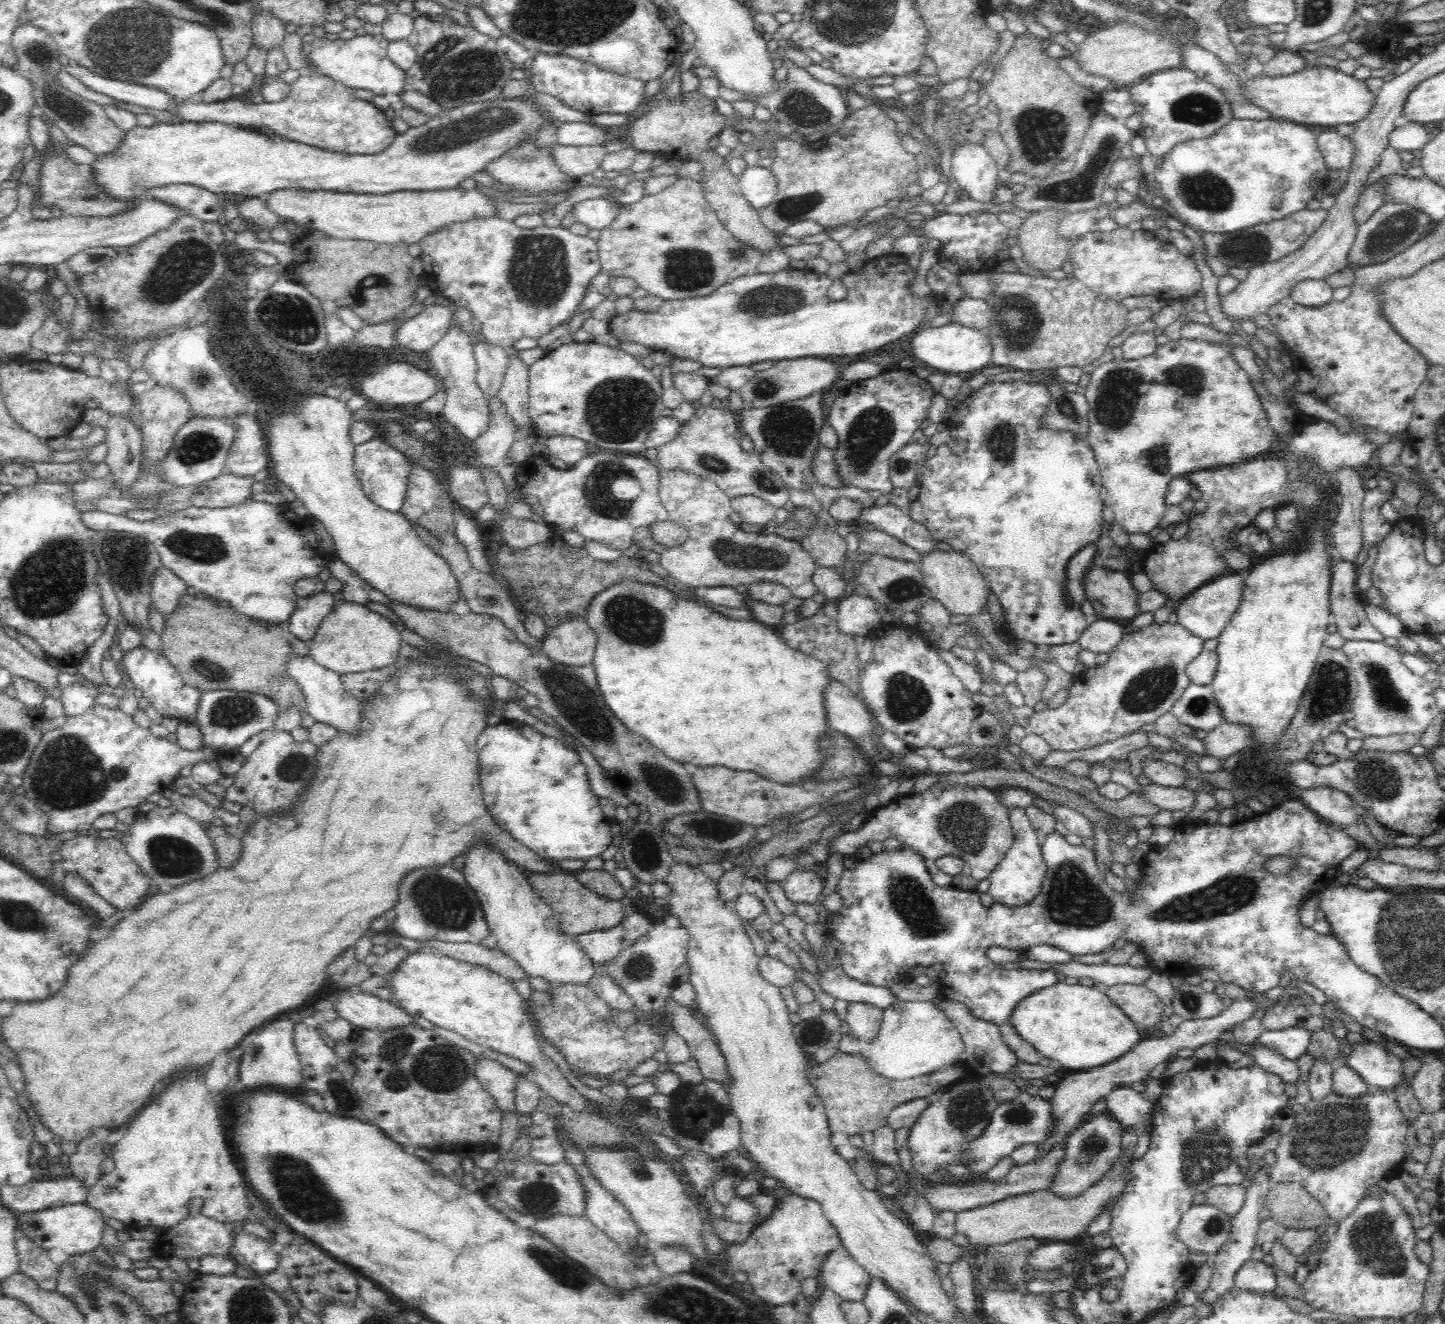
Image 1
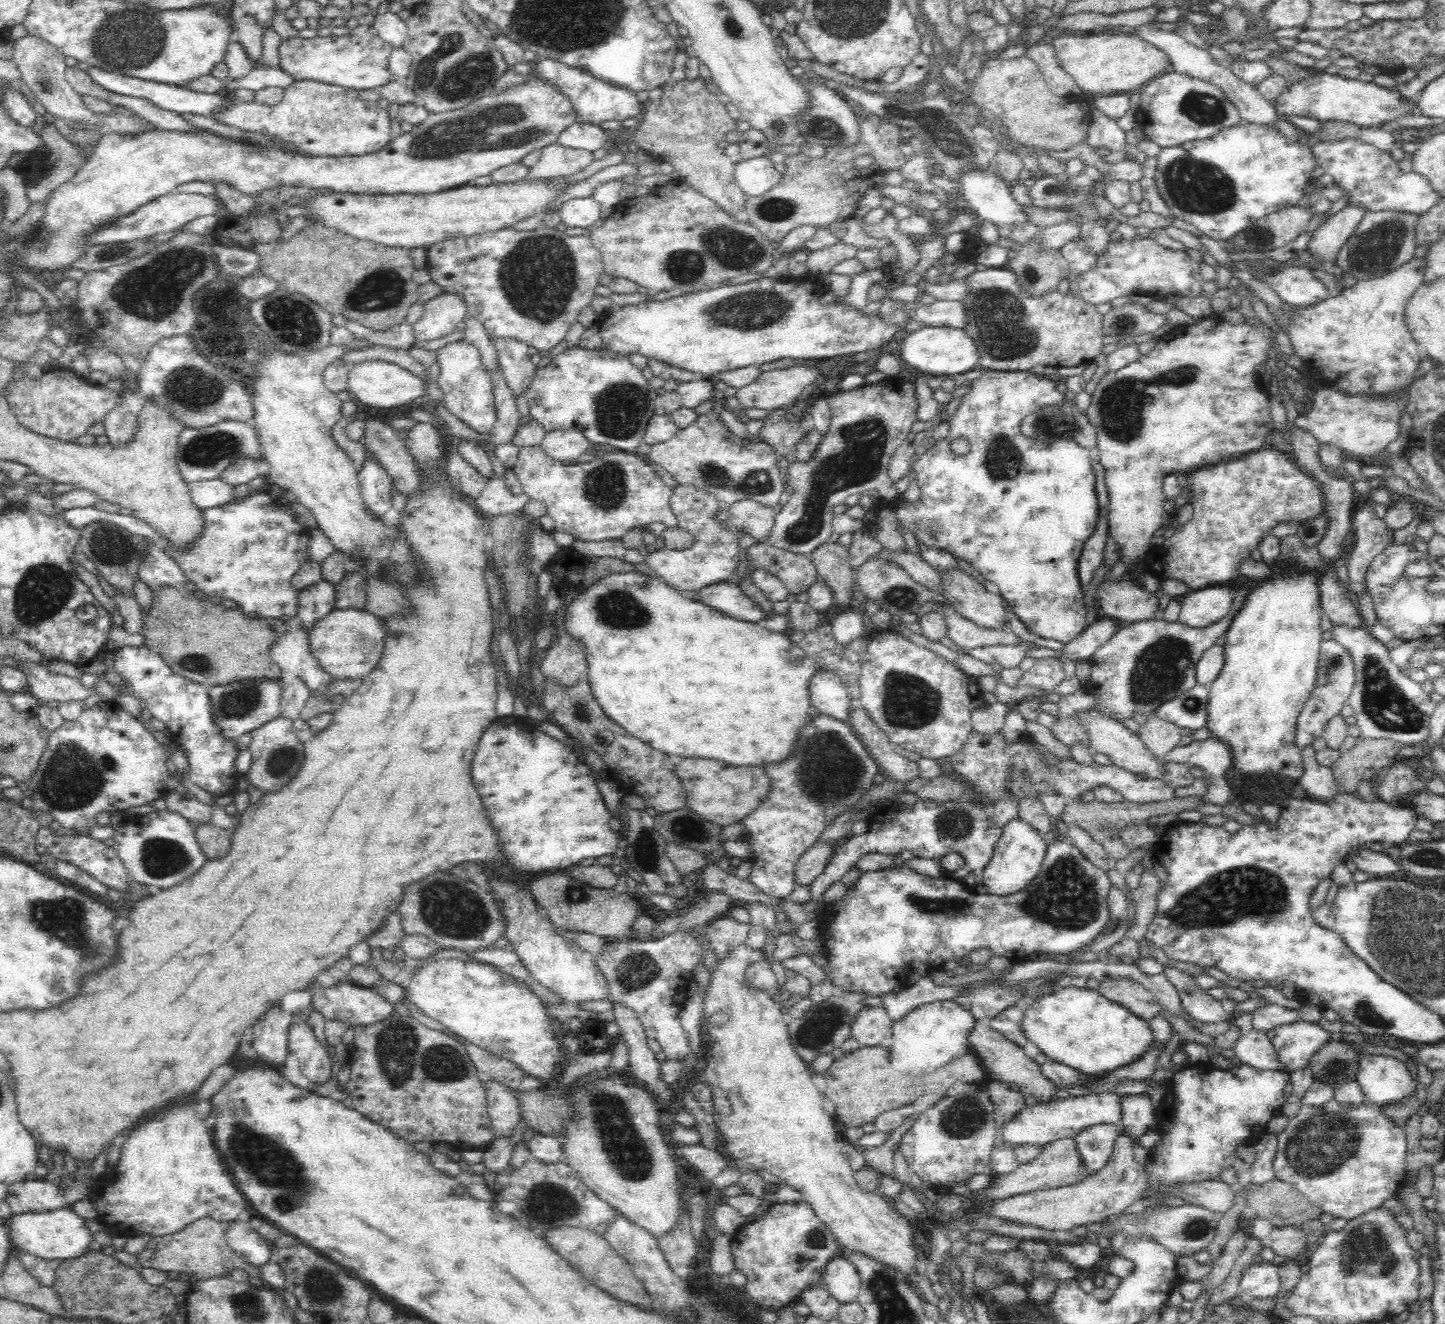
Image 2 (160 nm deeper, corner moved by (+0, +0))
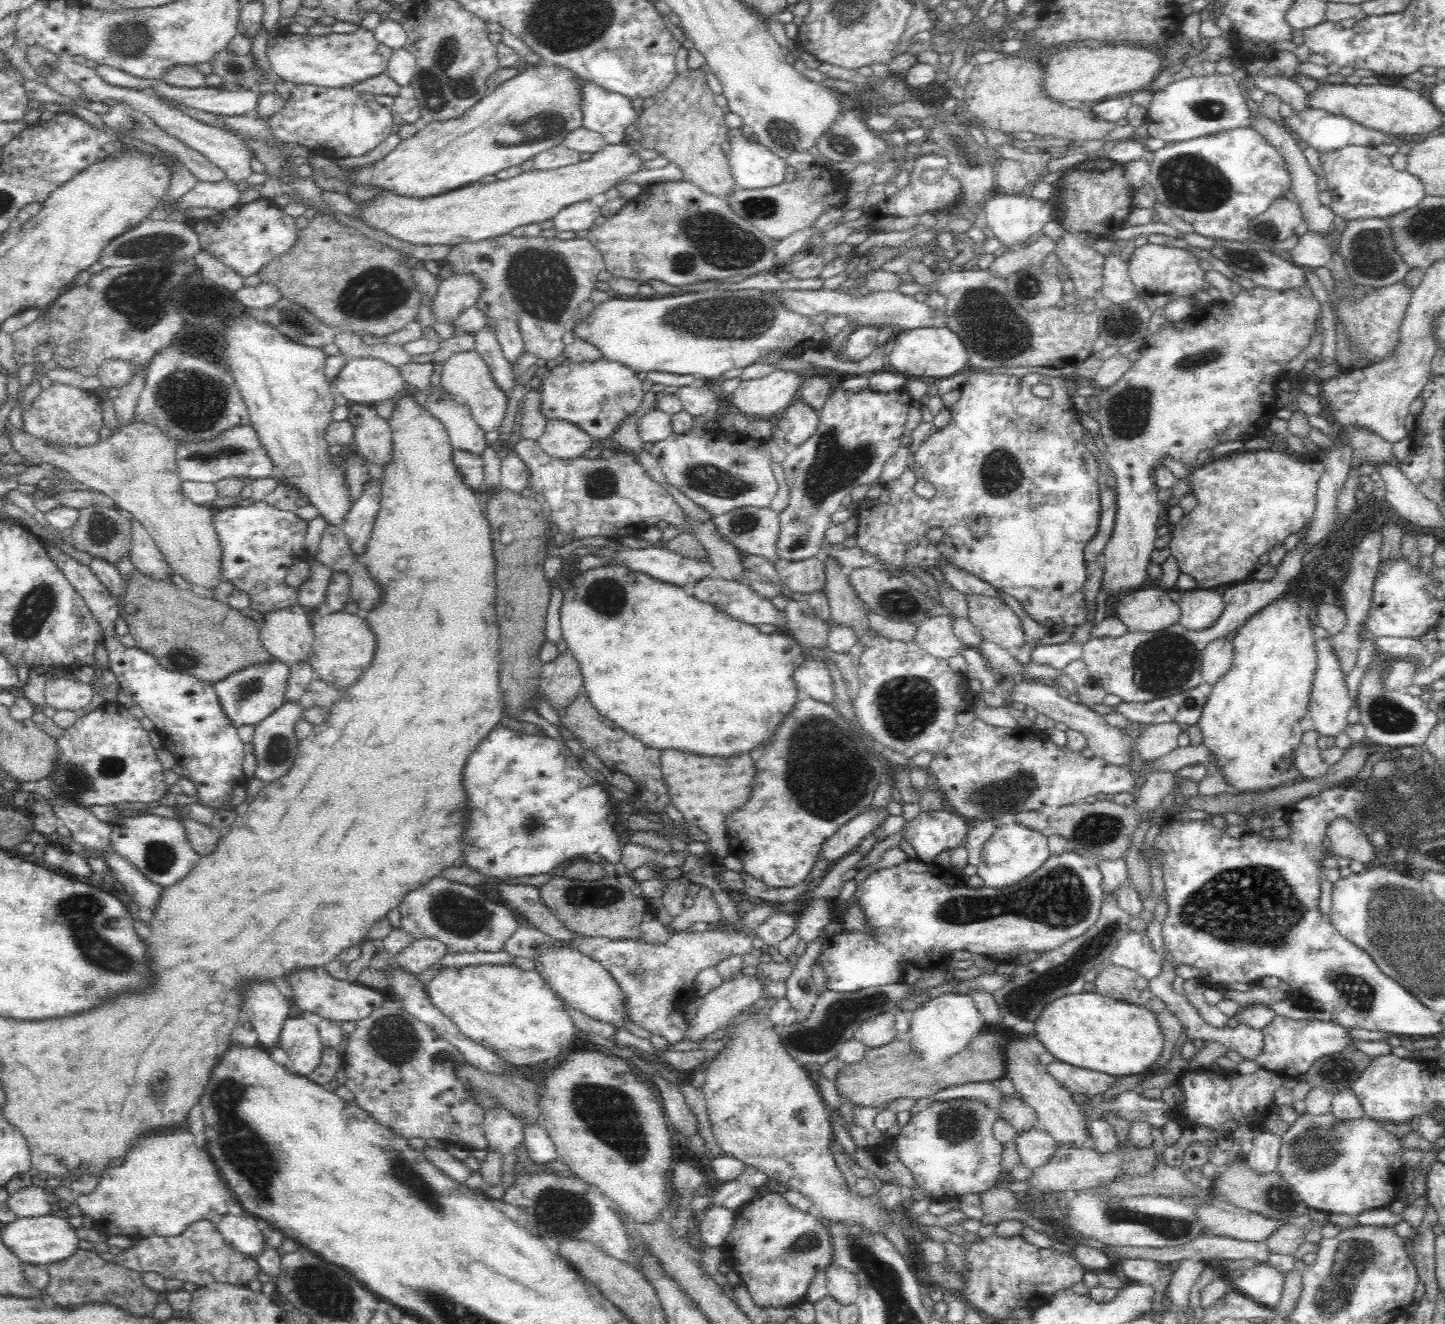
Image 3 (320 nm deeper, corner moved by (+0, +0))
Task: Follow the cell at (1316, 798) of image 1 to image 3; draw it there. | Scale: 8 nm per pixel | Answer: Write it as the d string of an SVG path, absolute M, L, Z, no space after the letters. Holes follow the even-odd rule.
M1314 730L1303 731L1301 743L1294 753L1295 768L1304 779L1316 779L1323 776L1329 768L1324 762L1321 750L1316 745L1319 734Z

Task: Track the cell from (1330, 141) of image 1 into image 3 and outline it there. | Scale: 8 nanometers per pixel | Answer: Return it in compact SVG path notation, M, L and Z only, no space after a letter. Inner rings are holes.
M1350 145L1321 153L1321 163L1327 180L1327 191L1332 197L1328 206L1336 218L1343 221L1388 219L1402 210L1416 206L1425 195L1422 181L1416 175L1396 170L1389 157L1381 155L1374 147Z

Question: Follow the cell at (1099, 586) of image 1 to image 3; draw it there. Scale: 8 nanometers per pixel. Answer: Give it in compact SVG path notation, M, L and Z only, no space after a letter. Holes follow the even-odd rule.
M1148 588L1122 596L1114 613L1130 632L1155 633L1178 625L1181 610L1169 591Z

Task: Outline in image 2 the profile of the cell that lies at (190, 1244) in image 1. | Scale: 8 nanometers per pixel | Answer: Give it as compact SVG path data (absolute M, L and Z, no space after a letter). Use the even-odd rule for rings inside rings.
M200 1218L176 1234L151 1237L151 1242L148 1242L145 1250L136 1255L136 1261L140 1265L140 1270L152 1268L166 1274L187 1274L195 1278L196 1283L212 1278L228 1278L234 1270L244 1271L248 1263L230 1250L224 1232L224 1223L211 1218Z

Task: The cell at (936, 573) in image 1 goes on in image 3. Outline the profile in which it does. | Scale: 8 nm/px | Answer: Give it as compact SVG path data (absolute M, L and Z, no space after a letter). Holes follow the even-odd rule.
M968 595L966 600L970 622L980 631L983 640L1014 651L1026 642L1020 619L1002 598Z

